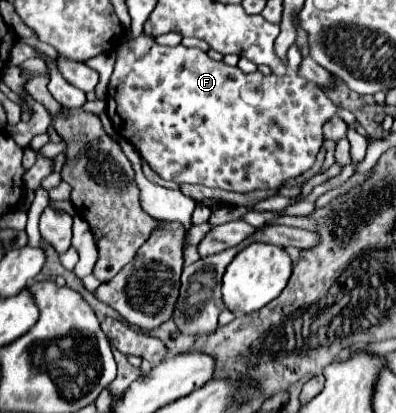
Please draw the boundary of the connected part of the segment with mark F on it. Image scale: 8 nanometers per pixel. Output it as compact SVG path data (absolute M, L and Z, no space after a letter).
M140 33L138 37L124 37L124 41L120 43L120 47L116 49L116 63L114 63L114 71L108 83L108 93L106 93L106 101L108 101L108 117L114 123L114 129L126 139L130 141L136 151L140 153L142 159L148 161L148 165L152 167L152 171L156 171L164 181L174 181L178 185L182 183L196 183L196 185L204 185L204 187L218 187L218 189L226 189L226 191L236 191L236 193L248 193L248 191L256 191L256 189L274 189L284 185L288 179L294 179L298 175L302 175L306 169L310 169L314 165L316 153L322 147L322 125L332 119L338 113L338 105L334 105L326 93L316 87L314 83L308 83L306 79L298 77L298 75L262 75L262 73L242 73L238 67L230 67L224 61L214 61L208 57L208 53L204 53L202 49L194 49L194 47L184 47L184 45L176 45L176 47L162 47L154 41L154 37Z

